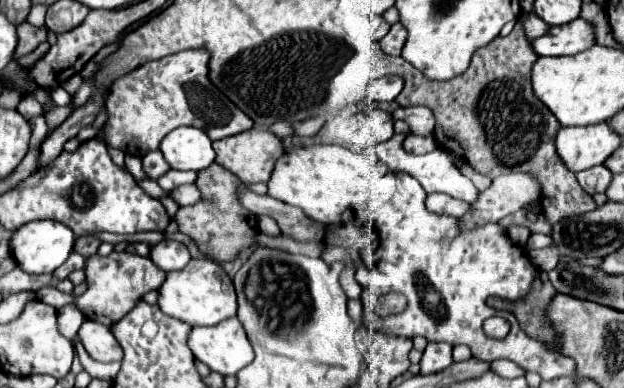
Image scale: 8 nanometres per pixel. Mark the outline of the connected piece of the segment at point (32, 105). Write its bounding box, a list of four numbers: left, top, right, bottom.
[16,96,44,120]

